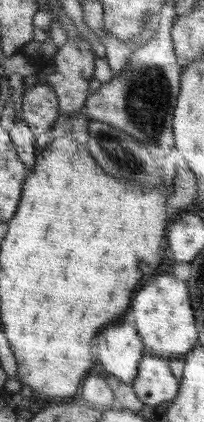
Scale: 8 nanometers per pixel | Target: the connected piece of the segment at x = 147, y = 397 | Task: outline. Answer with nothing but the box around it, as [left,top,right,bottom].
[131,351,179,406]

